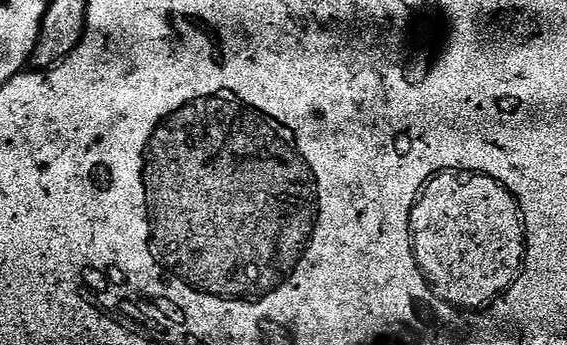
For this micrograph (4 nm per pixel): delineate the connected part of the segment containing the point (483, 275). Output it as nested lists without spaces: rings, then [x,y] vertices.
[[[440,168],[439,174],[425,185],[409,219],[413,253],[430,288],[458,310],[488,309],[513,285],[509,281],[509,268],[521,256],[517,244],[525,236],[521,232],[525,219],[525,212],[513,212],[513,188],[505,184],[502,173],[491,178],[481,168]]]

